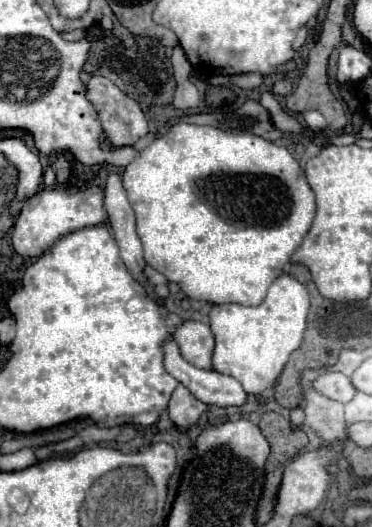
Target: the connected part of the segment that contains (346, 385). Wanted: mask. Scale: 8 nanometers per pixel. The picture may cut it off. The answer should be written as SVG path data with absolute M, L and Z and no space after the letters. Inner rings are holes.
M323 373L319 379L313 381L313 389L329 399L347 403L355 395L355 387L351 385L349 377L343 373Z

